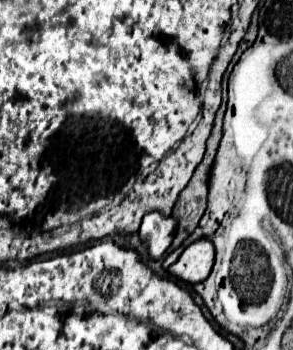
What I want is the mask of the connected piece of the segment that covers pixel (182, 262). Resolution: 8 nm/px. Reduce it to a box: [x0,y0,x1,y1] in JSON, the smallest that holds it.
[169,239,213,283]

